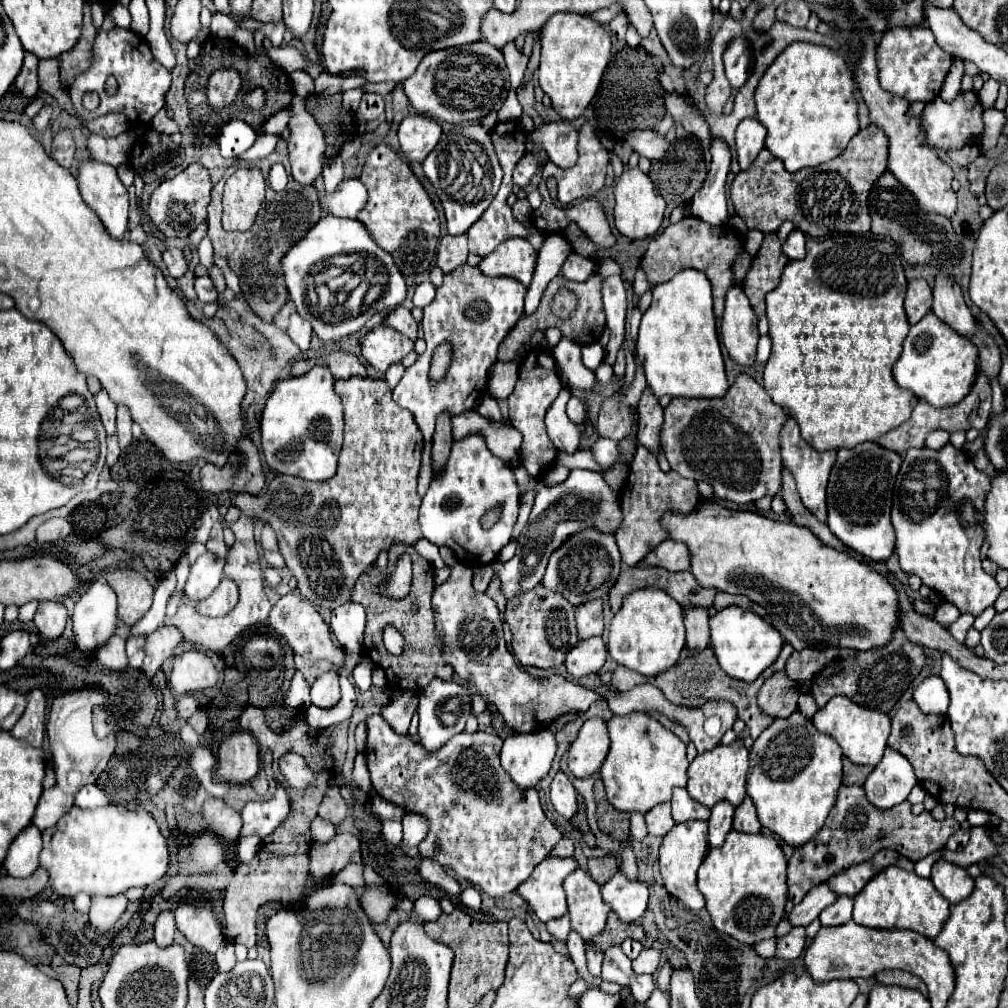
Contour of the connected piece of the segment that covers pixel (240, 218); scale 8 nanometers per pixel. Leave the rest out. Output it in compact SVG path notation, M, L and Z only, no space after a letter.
M255 167L240 168L226 182L223 202L223 228L247 231L265 199L265 177Z

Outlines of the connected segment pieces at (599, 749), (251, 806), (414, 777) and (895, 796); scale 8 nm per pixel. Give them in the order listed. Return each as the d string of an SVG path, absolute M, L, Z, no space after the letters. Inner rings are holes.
M591 717L583 723L575 743L569 749L569 771L577 777L591 777L597 773L609 751L607 725L599 717Z
M277 783L275 795L267 803L247 803L241 811L243 815L243 831L241 837L247 837L251 833L259 833L261 837L267 837L275 831L287 819L291 813L291 799L283 783Z
M369 715L365 725L373 789L409 813L425 815L431 823L425 841L419 843L421 857L439 861L477 889L501 897L515 891L561 839L545 817L537 791L521 793L505 775L499 763L503 743L499 735L463 731L429 753L409 735L395 733L381 715Z
M887 747L881 763L865 779L863 789L875 807L891 809L903 803L915 785L917 777L911 763L901 753Z

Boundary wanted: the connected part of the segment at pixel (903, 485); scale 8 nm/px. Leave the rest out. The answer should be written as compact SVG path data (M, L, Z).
M951 443L939 451L909 449L895 483L891 521L897 533L895 551L907 575L921 577L961 613L981 615L1001 593L995 577L981 569L979 549L985 541L985 497L991 479L977 471L973 461Z

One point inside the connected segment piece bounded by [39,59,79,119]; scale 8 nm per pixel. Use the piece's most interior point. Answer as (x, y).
(49, 83)

